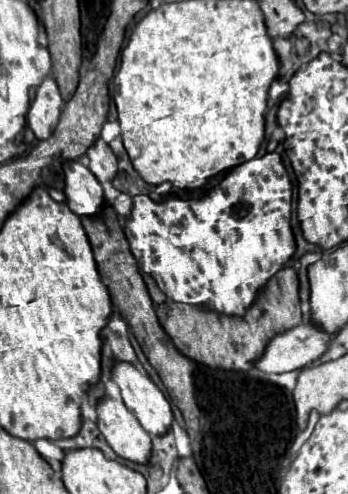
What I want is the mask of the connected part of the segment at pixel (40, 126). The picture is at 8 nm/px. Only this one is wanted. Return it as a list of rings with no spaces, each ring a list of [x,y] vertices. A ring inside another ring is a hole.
[[[46,76],[44,82],[38,86],[36,90],[36,98],[30,104],[28,110],[28,126],[34,130],[38,140],[48,138],[60,118],[60,110],[62,110],[62,96],[60,96],[60,88],[56,84],[56,80],[52,76]]]

